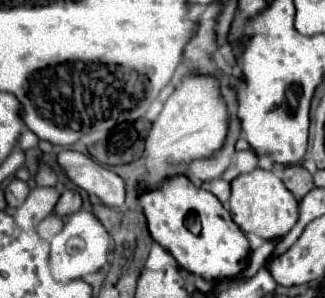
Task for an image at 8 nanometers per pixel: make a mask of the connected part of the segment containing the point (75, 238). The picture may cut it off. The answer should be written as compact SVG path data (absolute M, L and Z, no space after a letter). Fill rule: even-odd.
M78 210L76 214L66 218L62 232L58 232L50 240L50 268L54 280L70 282L104 268L108 264L108 250L110 234L106 232L104 224L94 216L92 210Z

